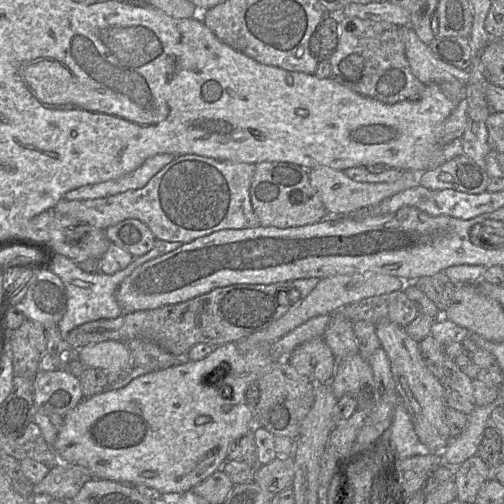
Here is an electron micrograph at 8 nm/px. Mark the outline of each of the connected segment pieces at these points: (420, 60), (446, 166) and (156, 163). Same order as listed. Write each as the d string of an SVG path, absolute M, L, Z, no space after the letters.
M400 26L399 35L405 45L406 58L412 73L424 84L441 84L457 80L467 85L469 71L437 58L411 27Z
M461 153L439 167L425 171L420 185L431 190L456 190L481 194L487 190L491 177L485 168Z
M156 154L146 159L135 170L123 174L115 179L97 184L84 185L68 191L64 195L66 200L98 199L120 194L129 190L144 187L149 180L163 167L175 159L174 154Z

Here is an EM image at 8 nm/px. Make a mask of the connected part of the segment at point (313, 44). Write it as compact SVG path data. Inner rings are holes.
M325 15L310 37L310 52L318 61L329 61L336 51L338 42L339 23L336 19Z

